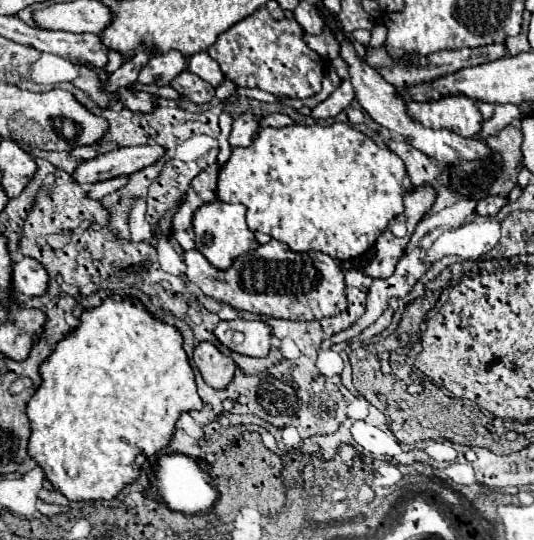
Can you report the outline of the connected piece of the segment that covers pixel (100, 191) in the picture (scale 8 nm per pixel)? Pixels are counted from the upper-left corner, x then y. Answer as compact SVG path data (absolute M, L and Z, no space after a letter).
M119 176L119 178L111 178L111 180L107 180L107 182L95 182L89 190L87 190L87 198L91 198L91 200L101 200L103 196L107 196L107 194L111 194L111 192L115 192L117 188L121 188L123 184L127 182L127 176Z

